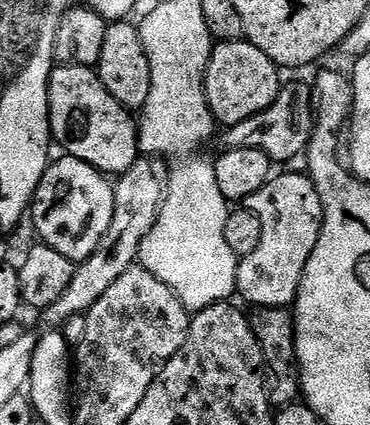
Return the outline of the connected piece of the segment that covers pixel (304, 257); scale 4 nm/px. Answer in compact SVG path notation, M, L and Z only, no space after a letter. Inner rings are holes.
M308 173L281 174L270 177L259 192L247 196L243 203L244 209L252 217L259 220L261 235L259 248L251 252L251 256L240 259L237 264L237 294L253 308L289 308L297 301L299 284L303 280L303 272L307 268L307 260L311 260L311 252L315 252L315 244L319 240L325 224L325 209L319 200L319 192L309 178Z

